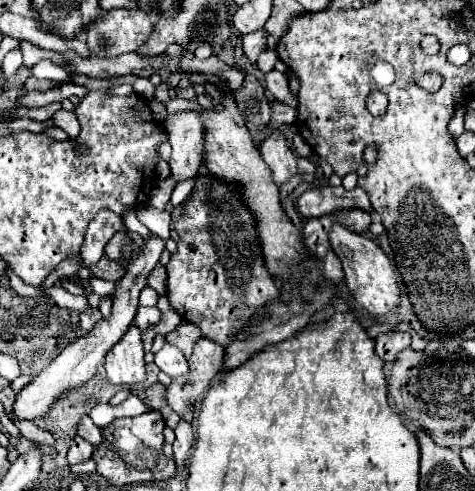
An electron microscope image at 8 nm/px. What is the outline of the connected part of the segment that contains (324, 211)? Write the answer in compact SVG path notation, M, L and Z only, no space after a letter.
M327 185L319 191L309 189L299 197L299 211L305 219L337 213L341 209L363 209L367 213L373 213L373 207L369 205L369 195L361 187L347 191L345 187Z

